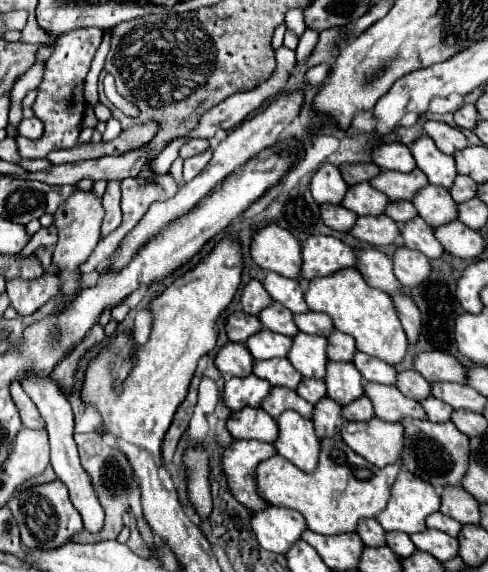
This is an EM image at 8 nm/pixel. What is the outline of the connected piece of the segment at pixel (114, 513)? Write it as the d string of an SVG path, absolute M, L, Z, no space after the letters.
M75 433L75 443L79 445L79 457L81 457L81 465L83 469L91 475L93 481L93 489L105 509L105 525L103 531L99 535L91 535L89 531L81 531L79 535L73 537L73 541L77 543L97 543L97 541L105 541L105 539L115 539L123 527L123 515L129 511L129 503L127 503L127 485L131 483L131 465L127 461L127 457L117 451L111 449L103 437L99 433Z

